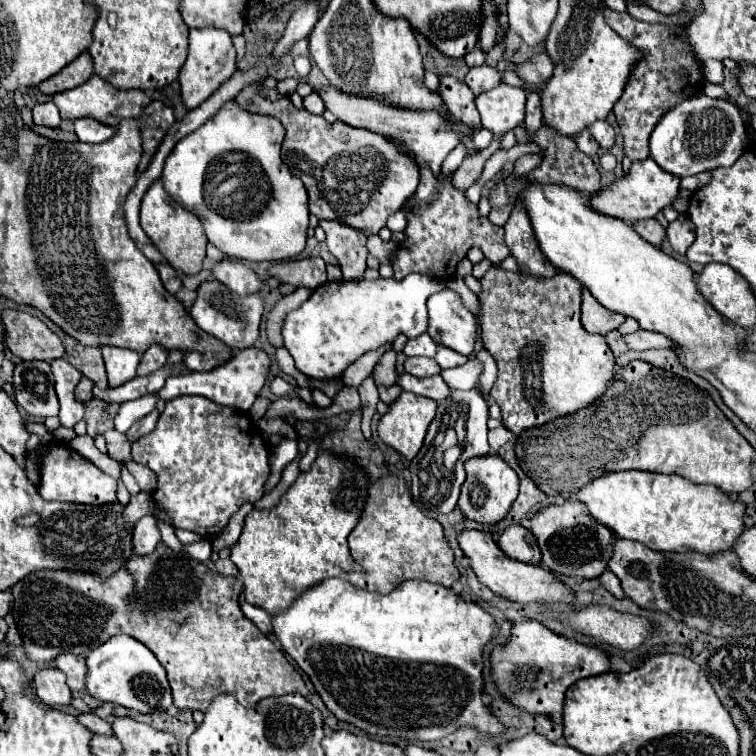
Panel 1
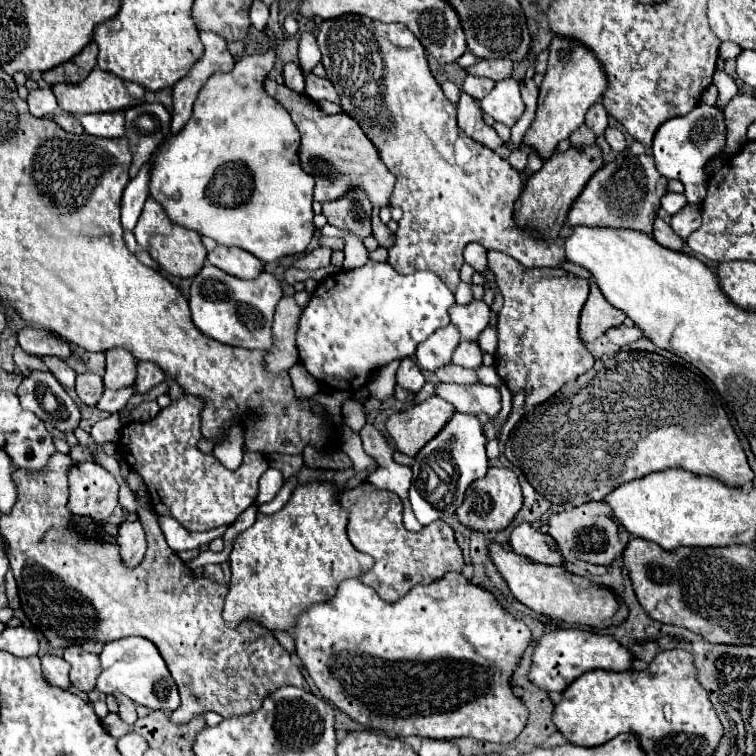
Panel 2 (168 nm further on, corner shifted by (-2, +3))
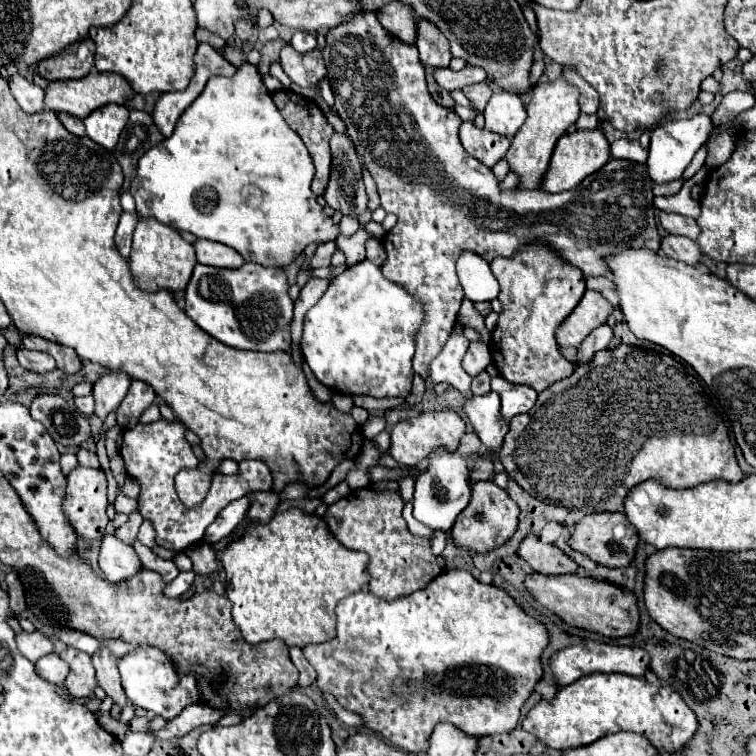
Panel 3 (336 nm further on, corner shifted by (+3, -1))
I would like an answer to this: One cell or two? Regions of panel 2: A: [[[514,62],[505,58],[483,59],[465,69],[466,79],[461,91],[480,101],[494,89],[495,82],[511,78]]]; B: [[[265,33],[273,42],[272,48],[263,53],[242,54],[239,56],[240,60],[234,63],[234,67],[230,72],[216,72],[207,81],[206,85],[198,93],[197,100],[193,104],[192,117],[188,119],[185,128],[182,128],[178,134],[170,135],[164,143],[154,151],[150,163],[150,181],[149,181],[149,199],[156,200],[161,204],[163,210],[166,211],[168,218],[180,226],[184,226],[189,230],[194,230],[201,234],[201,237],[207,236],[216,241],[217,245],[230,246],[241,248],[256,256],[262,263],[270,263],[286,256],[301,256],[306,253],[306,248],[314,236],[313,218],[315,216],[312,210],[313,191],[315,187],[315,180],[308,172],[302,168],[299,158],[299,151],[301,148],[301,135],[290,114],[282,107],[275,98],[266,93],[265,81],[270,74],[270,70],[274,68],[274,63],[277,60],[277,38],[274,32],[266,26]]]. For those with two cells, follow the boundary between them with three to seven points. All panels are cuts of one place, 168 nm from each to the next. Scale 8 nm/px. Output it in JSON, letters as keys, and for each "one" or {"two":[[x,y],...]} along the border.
{"A":{"two":[[467,75],[488,77],[494,82]]},"B":"one"}

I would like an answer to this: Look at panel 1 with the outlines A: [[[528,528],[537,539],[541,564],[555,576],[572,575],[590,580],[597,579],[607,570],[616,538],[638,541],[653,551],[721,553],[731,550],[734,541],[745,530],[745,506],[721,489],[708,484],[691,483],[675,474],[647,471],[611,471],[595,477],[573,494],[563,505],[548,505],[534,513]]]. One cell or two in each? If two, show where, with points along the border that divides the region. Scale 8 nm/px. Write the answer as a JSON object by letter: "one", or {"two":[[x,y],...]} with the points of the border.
{"A":{"two":[[573,498],[579,500],[589,514],[616,537]]}}

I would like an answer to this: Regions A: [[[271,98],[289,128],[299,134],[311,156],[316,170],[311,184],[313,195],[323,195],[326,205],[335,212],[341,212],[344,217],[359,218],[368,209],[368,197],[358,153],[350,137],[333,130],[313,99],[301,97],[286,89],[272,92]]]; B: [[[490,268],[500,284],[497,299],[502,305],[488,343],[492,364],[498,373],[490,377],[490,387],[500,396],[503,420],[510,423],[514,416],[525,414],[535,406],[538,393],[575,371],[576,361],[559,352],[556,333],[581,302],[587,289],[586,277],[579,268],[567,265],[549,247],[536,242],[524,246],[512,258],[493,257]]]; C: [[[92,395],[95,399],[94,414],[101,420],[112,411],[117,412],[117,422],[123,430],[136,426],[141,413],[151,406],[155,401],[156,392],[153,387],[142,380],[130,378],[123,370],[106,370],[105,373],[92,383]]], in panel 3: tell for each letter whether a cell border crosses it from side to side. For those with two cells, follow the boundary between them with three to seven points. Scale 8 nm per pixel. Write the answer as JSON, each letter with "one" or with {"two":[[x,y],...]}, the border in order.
{"A":{"two":[[335,132],[329,141],[331,154],[329,179],[323,194]]},"B":{"two":[[498,375],[508,382],[522,383],[532,387],[537,393]]},"C":{"two":[[132,379],[124,395],[116,411]]}}

